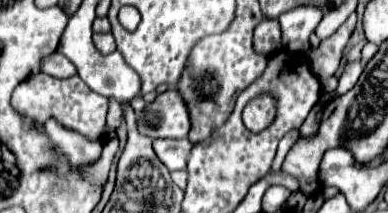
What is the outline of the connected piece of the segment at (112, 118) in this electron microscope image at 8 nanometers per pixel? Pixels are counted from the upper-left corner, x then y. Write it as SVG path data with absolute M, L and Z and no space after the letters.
M109 102L109 114L107 114L107 124L109 124L109 128L111 128L111 134L113 136L117 136L117 128L119 128L119 124L123 122L123 108L121 108L121 104L117 104L117 102Z

